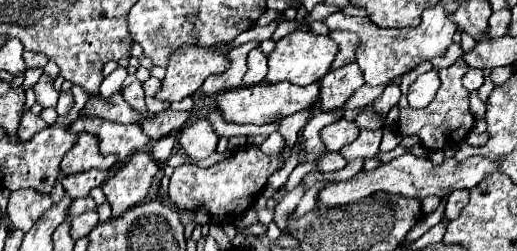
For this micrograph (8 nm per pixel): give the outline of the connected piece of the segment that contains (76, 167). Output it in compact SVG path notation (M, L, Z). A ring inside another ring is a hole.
M81 133L77 143L65 153L61 161L61 175L83 173L89 169L111 169L117 163L117 157L101 157L97 147L97 137L89 133Z

